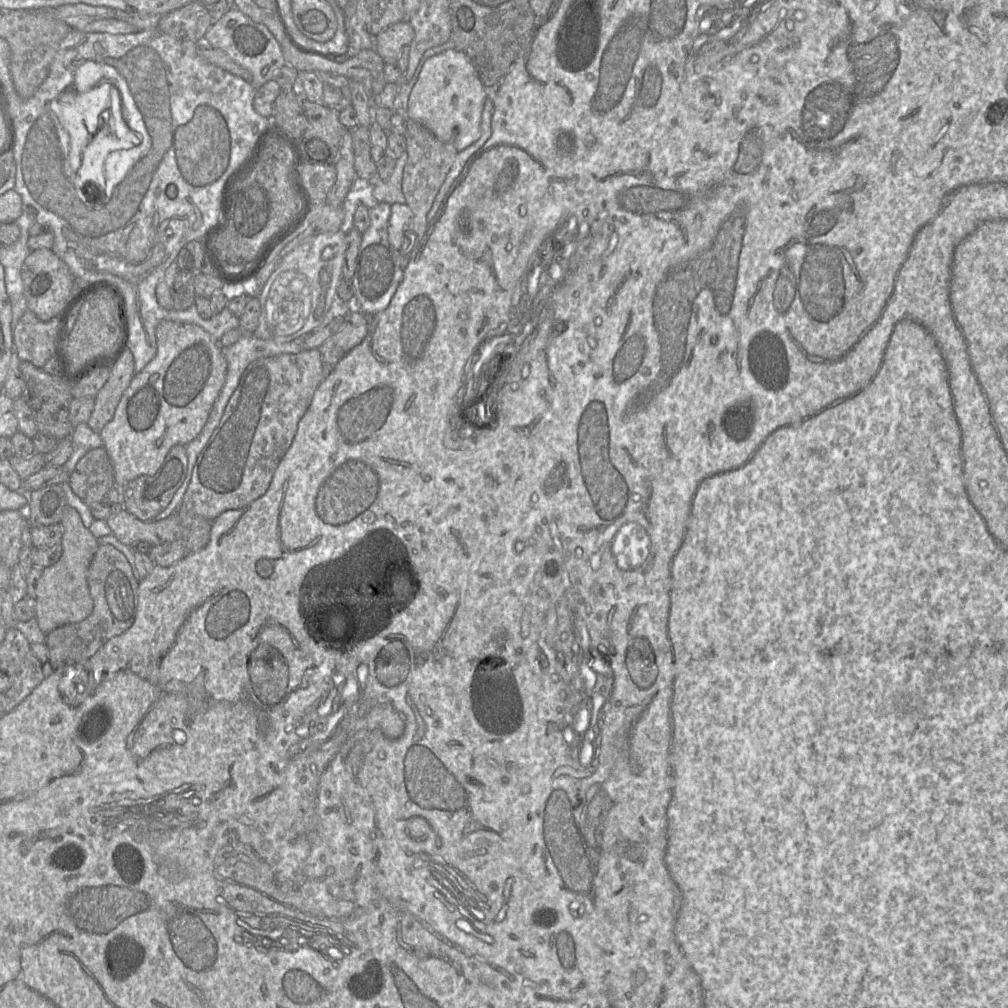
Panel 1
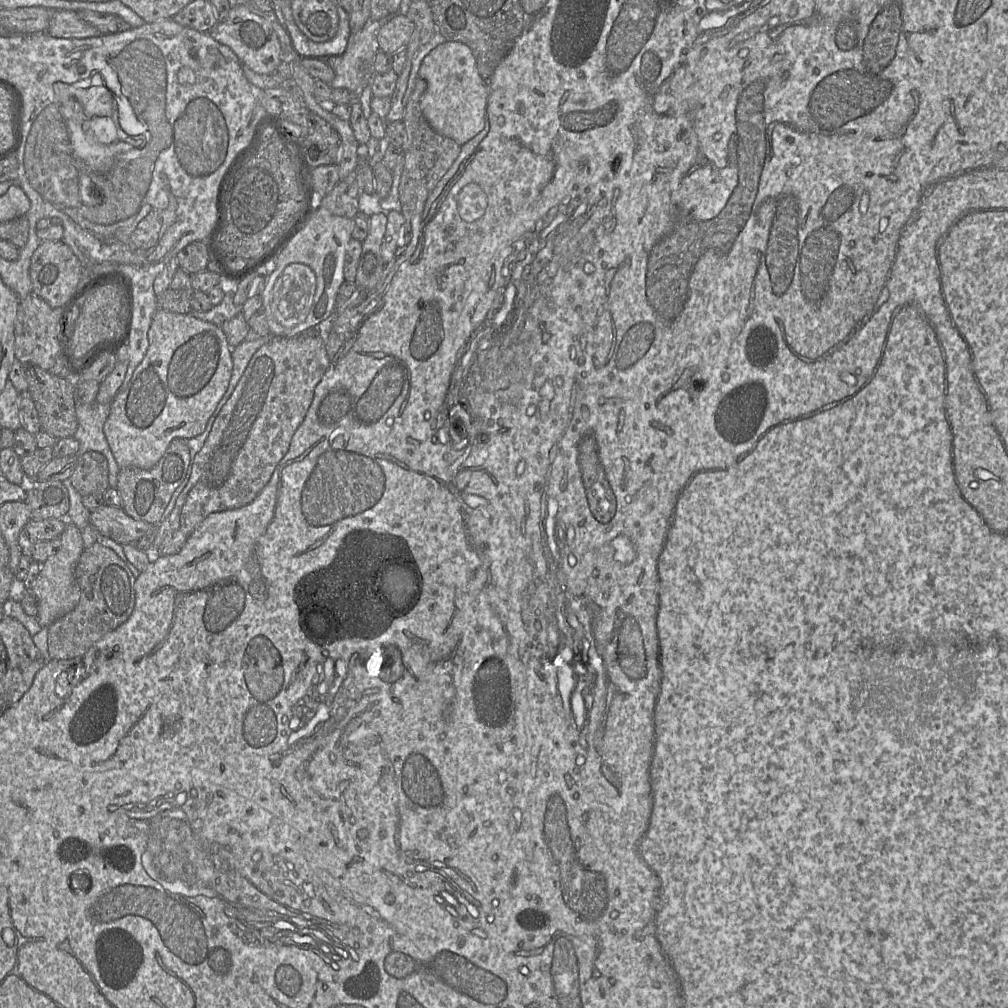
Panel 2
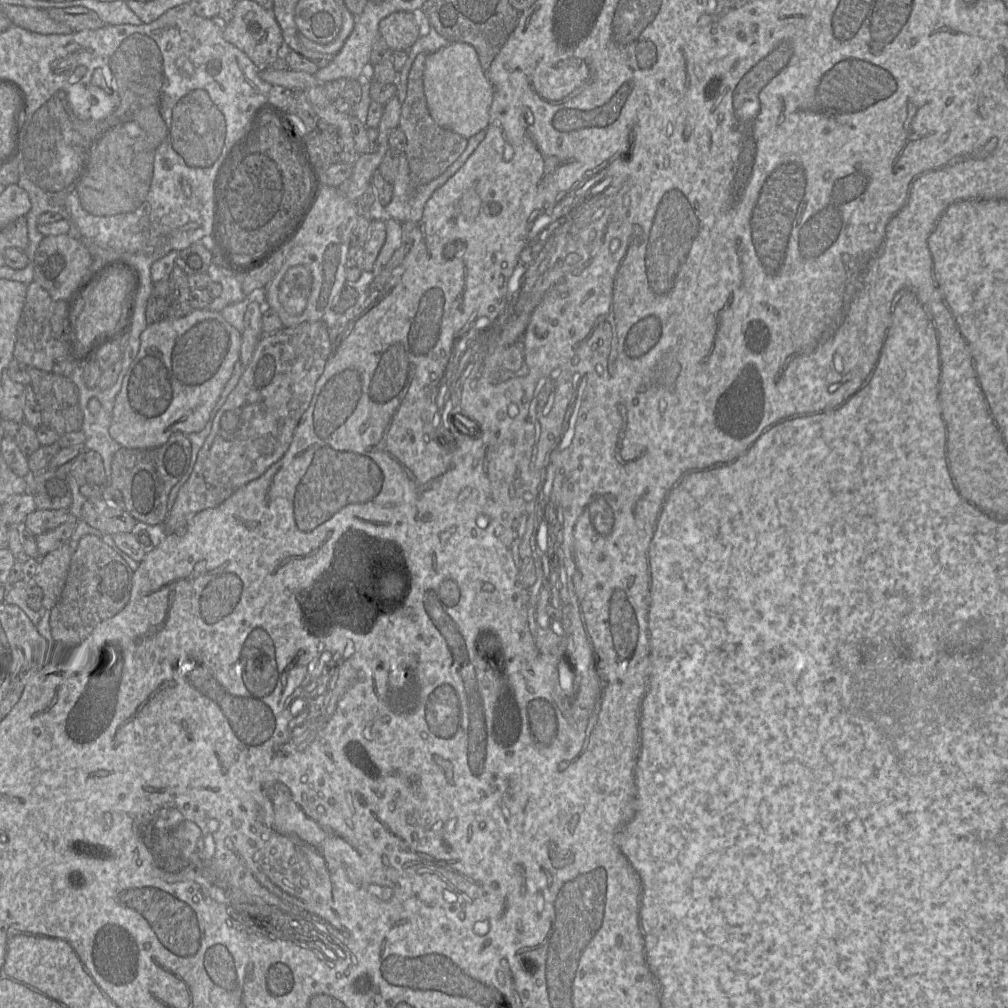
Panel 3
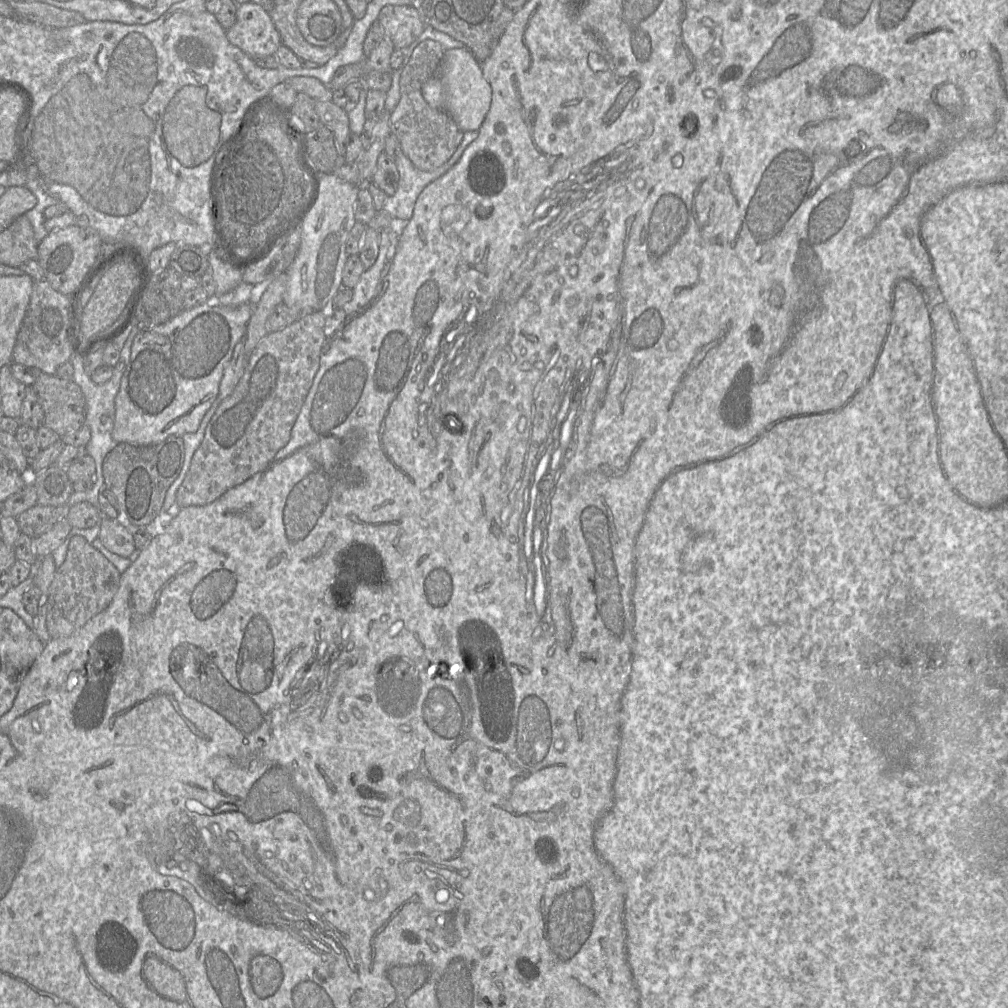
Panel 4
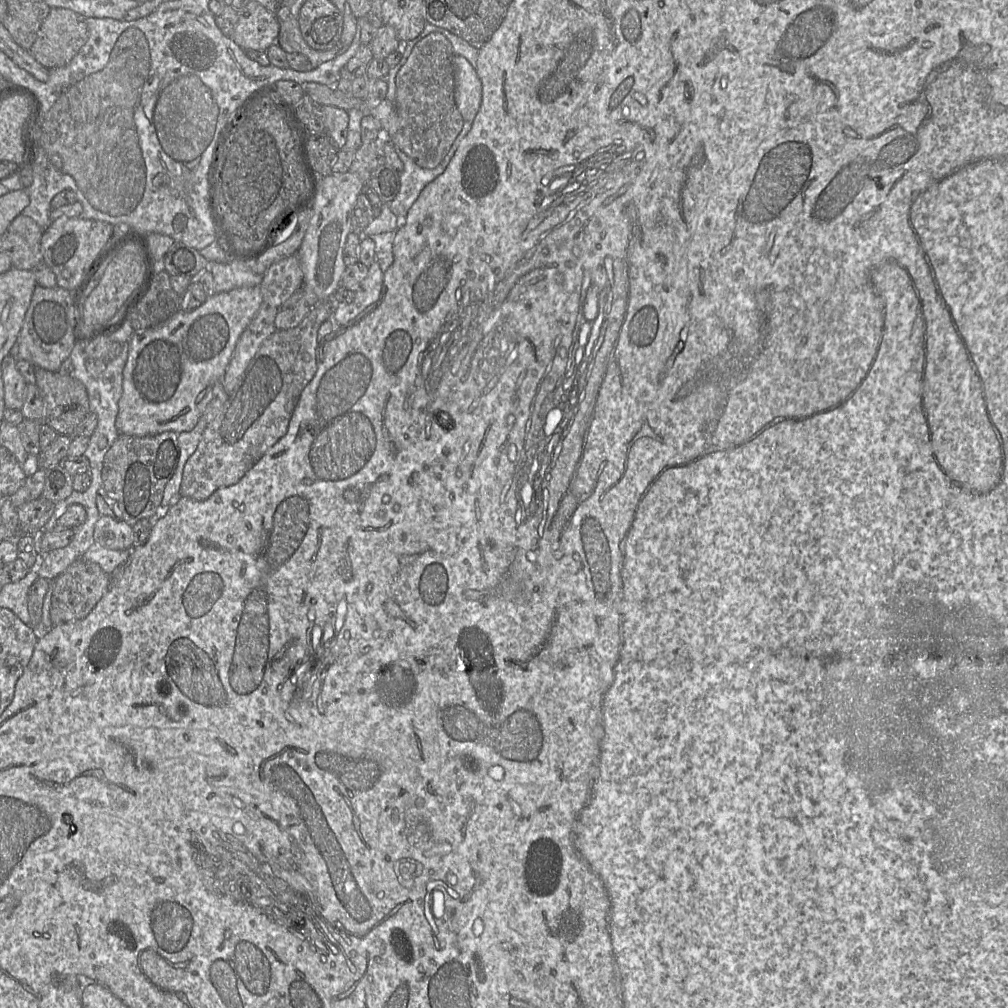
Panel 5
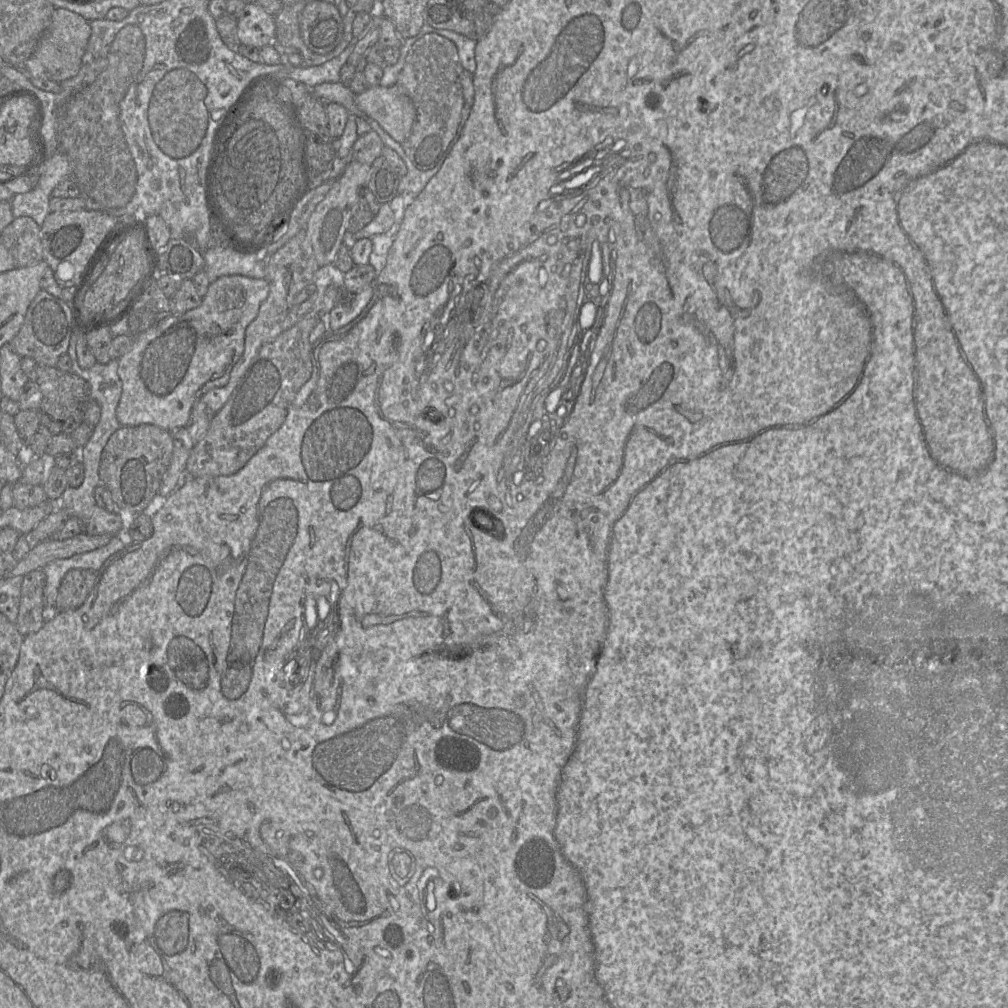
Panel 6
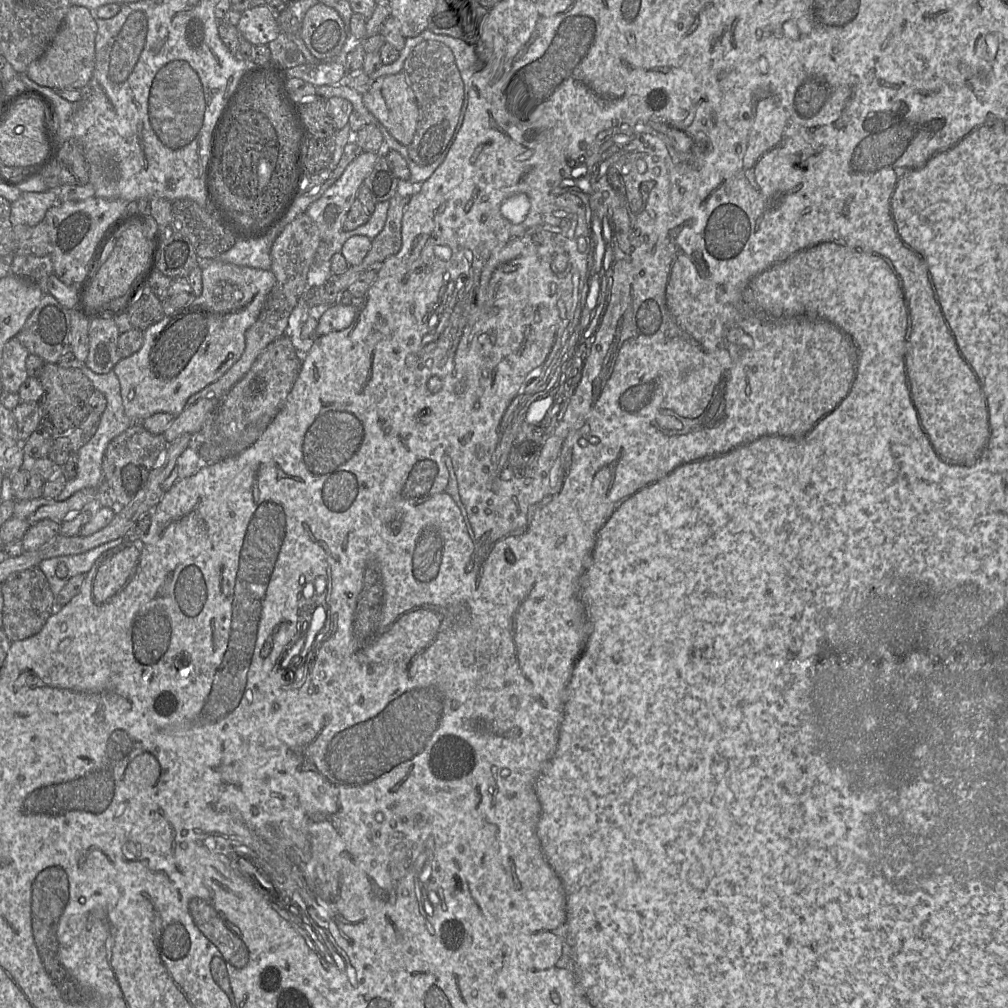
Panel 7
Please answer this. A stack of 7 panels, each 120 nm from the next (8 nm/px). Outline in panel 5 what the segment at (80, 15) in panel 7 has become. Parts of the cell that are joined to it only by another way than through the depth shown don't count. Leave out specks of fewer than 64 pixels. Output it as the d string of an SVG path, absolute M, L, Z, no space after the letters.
M52 8L30 53L47 69L68 65L88 40L85 19L66 8Z

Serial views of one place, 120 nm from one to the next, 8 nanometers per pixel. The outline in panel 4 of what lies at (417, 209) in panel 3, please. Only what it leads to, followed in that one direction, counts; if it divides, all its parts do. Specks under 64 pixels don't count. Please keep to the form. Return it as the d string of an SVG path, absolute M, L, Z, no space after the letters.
M478 131L464 132L463 138L454 154L446 163L433 171L419 170L404 153L401 153L396 159L396 166L399 172L398 188L394 195L387 198L383 210L376 213L372 219L372 227L369 228L378 231L390 229L392 218L409 221L413 215L416 200L423 189L451 169L477 136Z

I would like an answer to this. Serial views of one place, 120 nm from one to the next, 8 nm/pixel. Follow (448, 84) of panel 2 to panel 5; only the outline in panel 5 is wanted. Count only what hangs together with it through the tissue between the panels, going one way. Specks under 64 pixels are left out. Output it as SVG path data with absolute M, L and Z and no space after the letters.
M454 55L455 102L464 121L472 123L479 112L482 85L468 60Z

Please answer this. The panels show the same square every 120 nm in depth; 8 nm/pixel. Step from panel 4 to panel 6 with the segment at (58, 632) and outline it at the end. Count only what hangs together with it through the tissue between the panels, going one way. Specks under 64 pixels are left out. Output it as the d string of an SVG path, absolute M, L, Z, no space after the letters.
M72 569L61 581L55 602L57 612L79 608L92 591L97 579L97 572L88 569Z

